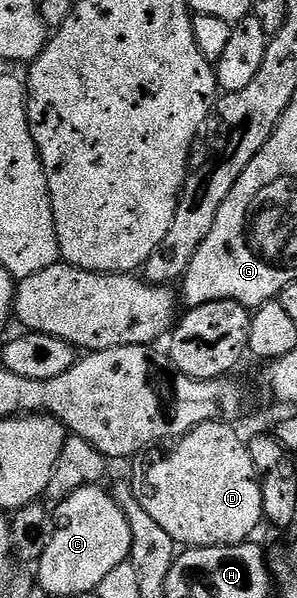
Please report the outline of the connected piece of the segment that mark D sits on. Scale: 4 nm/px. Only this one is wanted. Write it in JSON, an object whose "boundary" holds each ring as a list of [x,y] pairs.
{"boundary":[[[204,422],[200,426],[196,426],[189,434],[185,434],[183,438],[175,443],[176,446],[169,454],[156,454],[151,458],[151,453],[141,452],[135,455],[132,466],[132,478],[130,477],[130,485],[132,494],[138,500],[138,504],[142,504],[142,508],[146,508],[146,512],[150,512],[150,516],[154,516],[154,520],[158,520],[158,524],[162,524],[162,528],[166,528],[166,532],[170,532],[170,536],[181,547],[195,548],[197,546],[236,546],[239,542],[247,542],[253,537],[252,534],[259,528],[260,522],[265,521],[264,509],[262,508],[262,492],[260,491],[260,479],[256,477],[254,472],[254,464],[250,460],[250,452],[248,451],[247,441],[232,431],[233,427],[226,422]]]}

